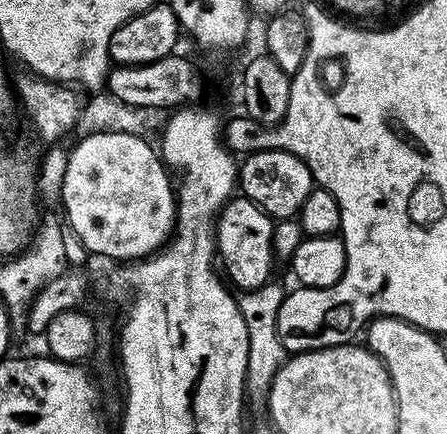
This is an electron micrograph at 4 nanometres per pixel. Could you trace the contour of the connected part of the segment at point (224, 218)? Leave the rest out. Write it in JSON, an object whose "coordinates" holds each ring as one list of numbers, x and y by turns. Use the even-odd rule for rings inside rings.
{"coordinates":[[241,194,231,198,218,213,214,226,216,256,220,264,222,260,223,266,226,267,225,279,235,289,249,290,271,283,270,271,273,270,274,264,276,265,274,226,275,221,263,208]]}

